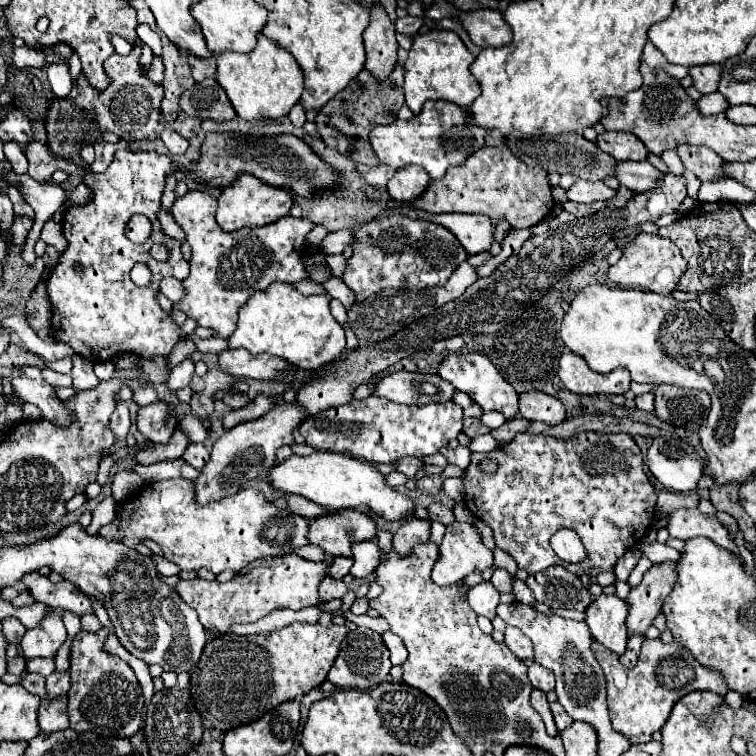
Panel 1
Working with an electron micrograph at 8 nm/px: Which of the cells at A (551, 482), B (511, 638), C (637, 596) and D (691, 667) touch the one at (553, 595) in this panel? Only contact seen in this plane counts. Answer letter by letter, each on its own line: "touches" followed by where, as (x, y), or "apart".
A: touches (559, 565)
B: apart
C: apart
D: apart

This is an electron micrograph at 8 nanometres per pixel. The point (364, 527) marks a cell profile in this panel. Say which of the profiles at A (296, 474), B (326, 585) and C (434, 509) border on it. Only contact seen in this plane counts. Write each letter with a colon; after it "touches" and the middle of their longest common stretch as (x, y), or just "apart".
A: touches (344, 508)
B: apart
C: apart

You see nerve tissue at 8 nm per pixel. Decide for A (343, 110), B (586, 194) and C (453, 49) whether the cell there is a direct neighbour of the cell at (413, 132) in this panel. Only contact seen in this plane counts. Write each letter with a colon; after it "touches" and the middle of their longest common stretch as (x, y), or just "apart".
A: touches (370, 141)
B: apart
C: touches (455, 103)

